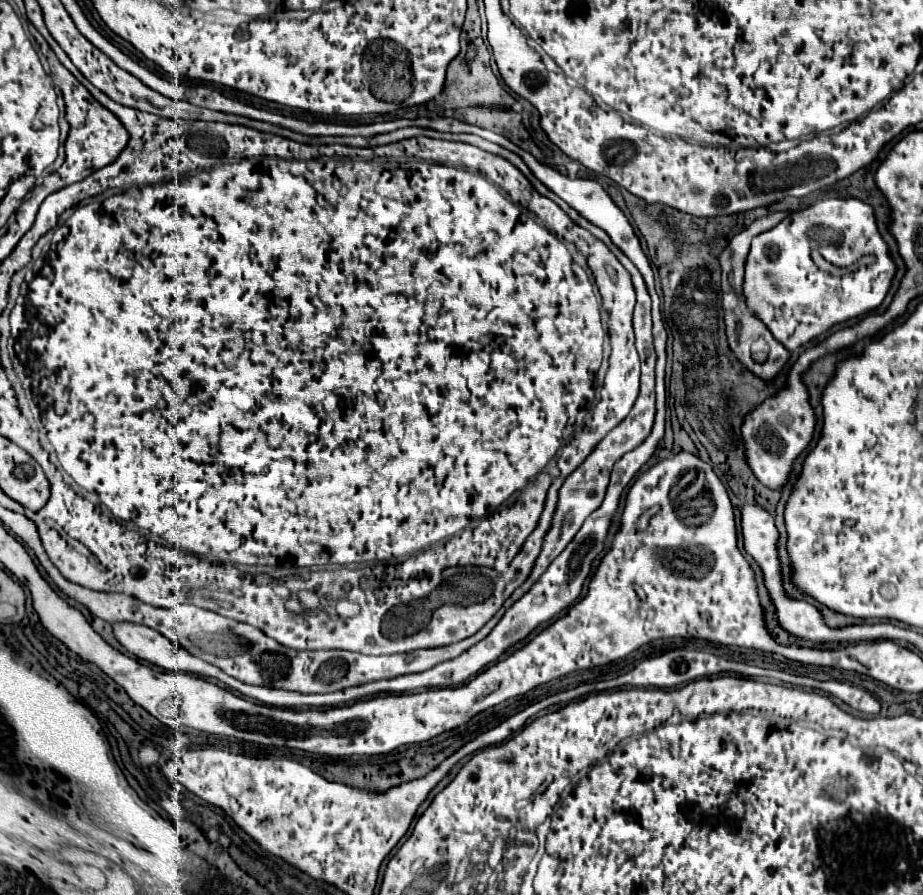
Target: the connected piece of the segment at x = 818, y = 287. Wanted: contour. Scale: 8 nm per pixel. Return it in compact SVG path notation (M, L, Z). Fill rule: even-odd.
M849 197L849 199L823 199L823 201L817 201L817 203L809 205L809 207L803 209L803 211L791 213L791 215L785 217L779 225L775 225L773 229L769 229L769 231L765 231L765 233L761 233L761 235L757 235L757 237L753 239L751 251L749 251L749 257L747 257L747 263L745 263L745 295L749 297L749 307L753 307L753 311L761 317L761 321L765 321L765 325L769 327L769 331L771 331L789 351L793 351L793 349L797 349L799 345L803 345L803 343L807 343L807 341L811 341L811 339L823 335L823 333L825 333L827 329L831 329L833 325L843 323L843 321L853 319L853 317L859 317L859 315L871 311L871 309L879 307L881 301L885 299L887 291L889 291L889 285L891 285L893 275L895 275L895 263L893 263L891 257L889 257L889 247L887 247L887 243L883 241L883 237L881 237L879 231L877 231L875 217L873 217L873 209L871 209L869 205L865 205L865 203L861 203L859 199L853 199L853 197ZM817 255L821 255L825 261L829 261L829 263L835 265L837 269L843 269L845 273L843 273L843 275L833 275L831 271L823 271L823 269L815 263L815 257L817 257Z

